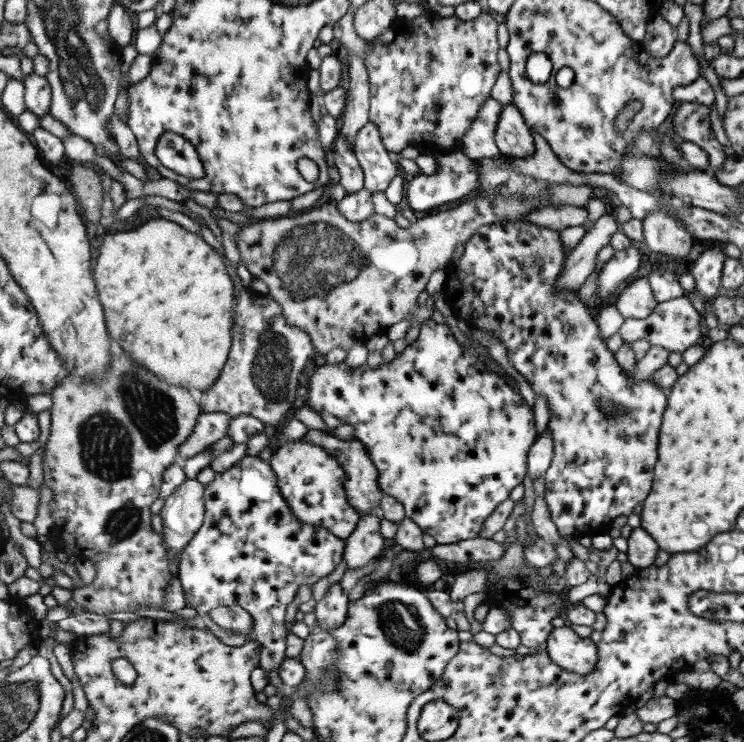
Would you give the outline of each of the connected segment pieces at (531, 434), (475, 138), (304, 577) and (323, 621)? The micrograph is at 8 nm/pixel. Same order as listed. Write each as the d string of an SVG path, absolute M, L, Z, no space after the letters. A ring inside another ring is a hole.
M429 318L423 325L420 325L419 338L411 345L407 344L404 350L388 364L382 364L379 368L373 370L369 364L364 362L363 366L355 368L353 372L344 362L332 366L324 364L314 372L308 384L308 407L320 415L326 423L326 430L333 432L333 430L337 430L339 426L345 426L345 424L351 424L354 427L353 438L359 439L367 445L370 456L379 469L380 477L378 481L381 490L402 503L405 516L414 520L424 530L425 534L434 537L439 545L457 544L480 536L485 521L492 516L493 511L502 502L505 502L505 499L511 496L512 490L523 482L523 478L528 472L529 453L531 453L539 437L533 409L527 406L527 402L523 400L519 393L515 393L515 390L506 383L505 378L493 373L483 364L483 361L472 354L471 350L467 350L465 346L461 346L457 342L457 338L449 325L445 323L437 324L435 320Z
M491 97L480 116L473 123L472 129L464 136L463 148L465 154L473 160L495 158L502 155L496 143L496 132L503 113L503 105Z
M244 456L240 461L235 463L230 469L222 473L216 473L213 482L206 485L206 517L204 525L197 531L193 540L188 543L187 548L180 554L180 572L178 578L181 580L182 588L186 594L187 607L197 610L200 618L205 622L206 628L216 634L223 642L228 643L229 646L243 646L247 641L257 641L262 645L260 656L260 667L264 668L266 672L271 672L273 668L278 669L281 664L286 661L286 646L287 640L291 632L287 632L285 628L285 614L287 614L287 606L295 600L299 588L303 585L315 585L321 578L329 576L331 572L341 564L344 560L344 552L346 549L346 540L335 536L329 529L322 526L315 526L303 522L294 512L292 506L288 503L288 499L284 497L281 492L281 487L278 482L276 472L273 470L271 463L264 462L256 456ZM224 606L240 606L246 611L249 611L254 618L254 627L250 634L236 634L232 630L227 630L219 626L213 619L211 612L214 608Z
M335 583L329 589L328 595L316 603L315 614L320 628L341 626L347 618L350 605L349 594L343 592L341 584Z

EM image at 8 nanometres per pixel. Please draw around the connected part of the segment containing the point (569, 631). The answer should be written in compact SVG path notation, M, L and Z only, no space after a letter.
M568 625L555 627L544 647L549 658L568 672L591 674L600 660L598 644L591 638L582 638Z

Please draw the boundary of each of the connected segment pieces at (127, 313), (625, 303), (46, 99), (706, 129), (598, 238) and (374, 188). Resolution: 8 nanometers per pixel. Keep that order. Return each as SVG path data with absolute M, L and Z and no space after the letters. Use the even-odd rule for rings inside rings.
M161 217L151 219L133 231L109 231L104 236L93 268L96 289L105 314L109 314L109 332L115 342L133 354L147 370L171 385L209 390L225 369L233 344L235 284L227 272L223 251L207 244L203 236L185 230L177 222Z
M640 277L629 283L620 296L617 296L616 306L626 320L629 318L645 320L650 316L657 302L653 298L646 277Z
M35 72L23 78L26 84L26 108L37 118L50 114L52 105L52 86L47 77Z
M695 102L676 103L669 117L673 121L673 129L682 141L692 142L705 152L708 171L719 170L727 156L711 131L708 106Z
M604 213L588 231L583 240L572 250L566 262L564 272L560 274L558 291L570 291L581 288L595 272L599 258L597 254L609 246L612 236L619 231L620 223L615 216Z
M369 121L358 132L354 153L365 173L365 189L371 190L372 193L385 192L393 178L399 174L399 168L393 162L392 154L387 150L380 130L374 122Z

